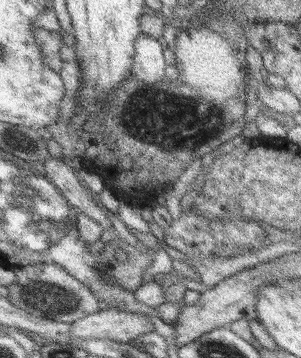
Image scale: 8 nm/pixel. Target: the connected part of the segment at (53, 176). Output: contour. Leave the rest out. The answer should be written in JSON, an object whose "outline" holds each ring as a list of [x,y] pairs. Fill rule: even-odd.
{"outline":[[[49,157],[43,163],[43,168],[43,176],[49,183],[52,183],[69,206],[78,214],[83,214],[91,222],[97,222],[101,226],[101,230],[111,229],[111,223],[107,220],[104,212],[101,212],[87,195],[83,186],[79,184],[76,172],[69,163]]]}

